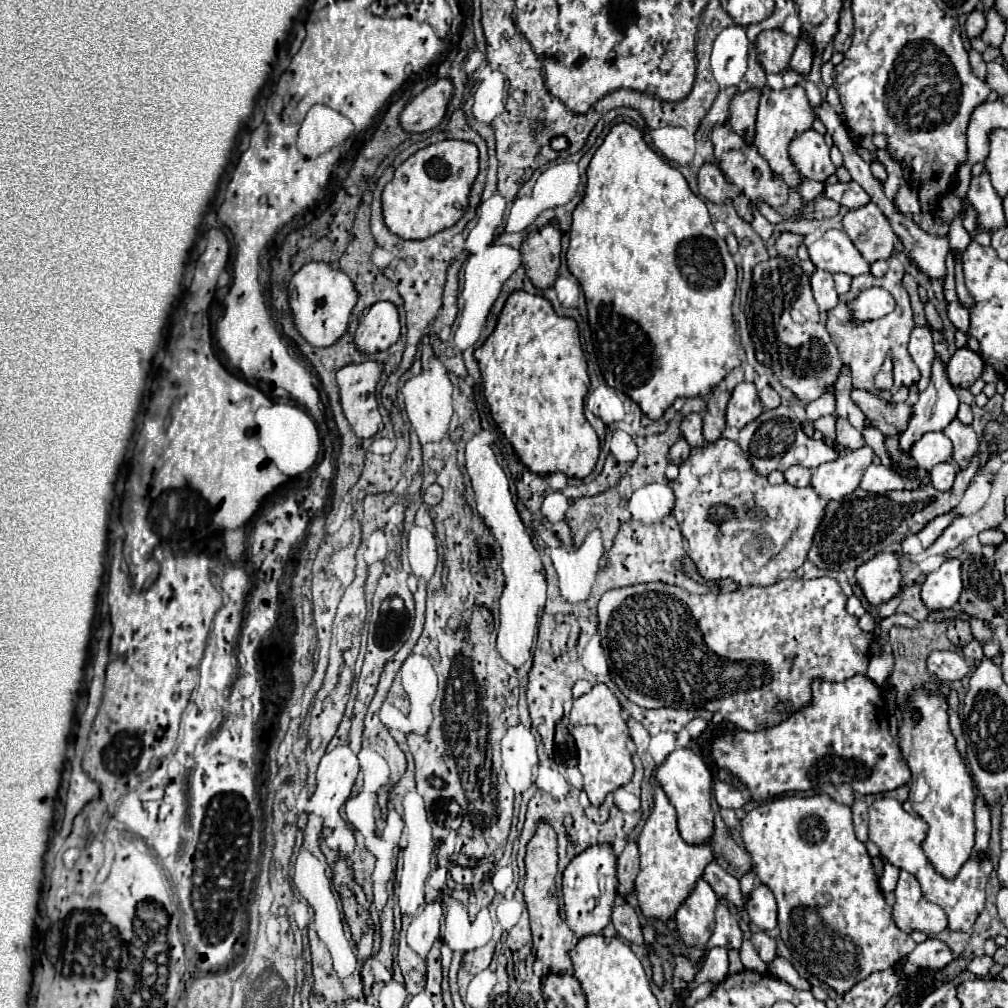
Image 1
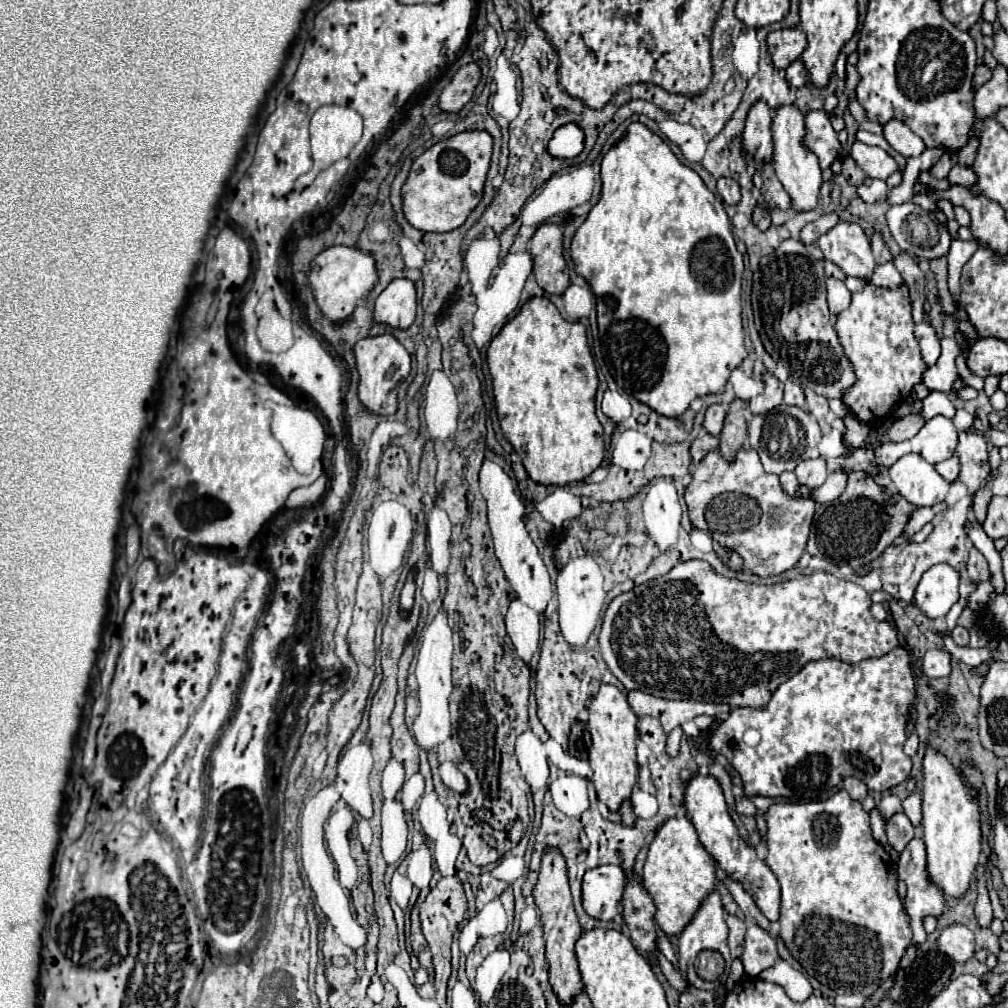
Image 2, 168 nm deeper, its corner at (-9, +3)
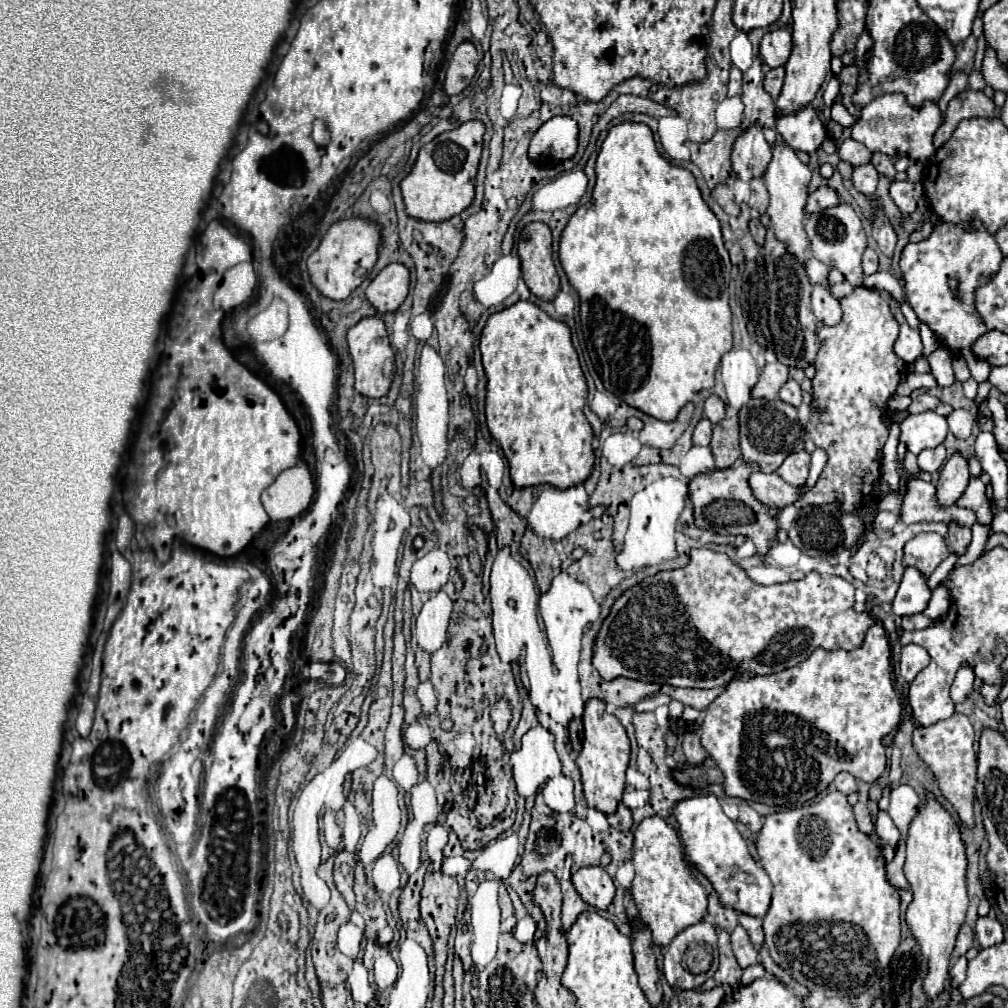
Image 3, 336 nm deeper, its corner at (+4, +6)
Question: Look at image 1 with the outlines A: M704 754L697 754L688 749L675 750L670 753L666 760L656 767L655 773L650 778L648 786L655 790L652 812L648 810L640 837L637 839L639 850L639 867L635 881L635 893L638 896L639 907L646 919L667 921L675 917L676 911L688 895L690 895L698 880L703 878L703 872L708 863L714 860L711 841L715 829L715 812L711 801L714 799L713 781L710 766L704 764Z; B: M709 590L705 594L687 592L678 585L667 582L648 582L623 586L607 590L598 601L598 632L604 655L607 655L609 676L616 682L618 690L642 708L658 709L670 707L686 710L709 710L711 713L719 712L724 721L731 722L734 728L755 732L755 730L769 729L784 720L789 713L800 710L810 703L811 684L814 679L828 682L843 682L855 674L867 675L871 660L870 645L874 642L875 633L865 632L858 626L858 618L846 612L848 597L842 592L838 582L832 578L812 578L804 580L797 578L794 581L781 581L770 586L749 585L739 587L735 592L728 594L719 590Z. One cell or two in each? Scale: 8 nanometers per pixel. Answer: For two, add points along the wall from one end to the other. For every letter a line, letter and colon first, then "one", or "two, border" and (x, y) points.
A: two, border (655, 773), (657, 782), (675, 810), (680, 835), (690, 844), (710, 843)
B: one

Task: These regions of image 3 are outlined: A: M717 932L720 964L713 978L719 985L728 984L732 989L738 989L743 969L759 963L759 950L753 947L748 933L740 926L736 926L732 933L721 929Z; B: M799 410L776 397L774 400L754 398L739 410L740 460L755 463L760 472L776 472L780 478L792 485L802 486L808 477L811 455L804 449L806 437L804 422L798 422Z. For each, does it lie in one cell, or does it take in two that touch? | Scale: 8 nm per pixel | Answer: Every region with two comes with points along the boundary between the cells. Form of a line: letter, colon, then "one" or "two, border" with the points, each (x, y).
A: two, border (731, 933), (730, 946), (732, 953), (737, 963), (743, 968)
B: two, border (803, 449), (800, 448), (797, 451), (793, 451), (776, 471)

